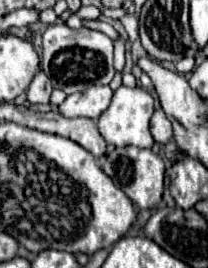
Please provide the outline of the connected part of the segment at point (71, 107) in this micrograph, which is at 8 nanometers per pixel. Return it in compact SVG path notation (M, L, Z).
M92 86L82 92L74 92L66 96L66 100L58 106L58 112L66 118L92 118L98 120L98 116L110 106L112 90L110 86Z

